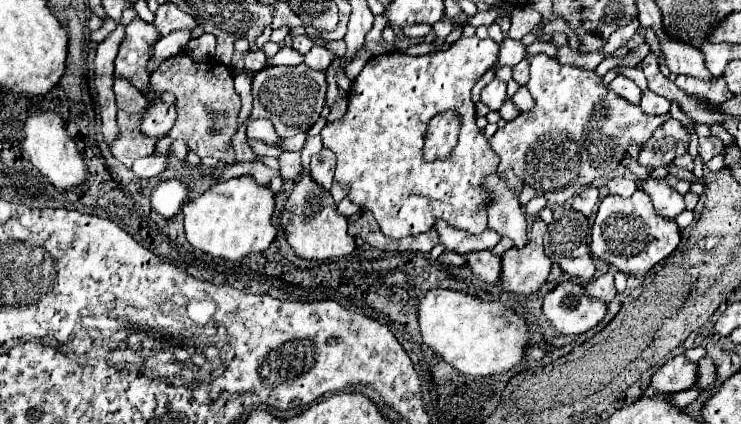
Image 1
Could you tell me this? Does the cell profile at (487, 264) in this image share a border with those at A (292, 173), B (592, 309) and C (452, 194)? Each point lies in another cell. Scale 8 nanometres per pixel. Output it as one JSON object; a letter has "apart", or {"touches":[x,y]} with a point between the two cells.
{"A":"apart","B":"apart","C":"apart"}

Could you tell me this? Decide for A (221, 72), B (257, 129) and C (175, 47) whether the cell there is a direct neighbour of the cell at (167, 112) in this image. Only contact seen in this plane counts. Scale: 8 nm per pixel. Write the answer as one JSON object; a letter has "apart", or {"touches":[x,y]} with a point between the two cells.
{"A":{"touches":[175,119]},"B":"apart","C":"apart"}

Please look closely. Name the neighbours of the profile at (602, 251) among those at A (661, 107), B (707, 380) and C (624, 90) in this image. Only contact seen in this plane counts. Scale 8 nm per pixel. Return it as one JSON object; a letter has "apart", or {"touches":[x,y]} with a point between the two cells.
{"A":"apart","B":"apart","C":"apart"}

